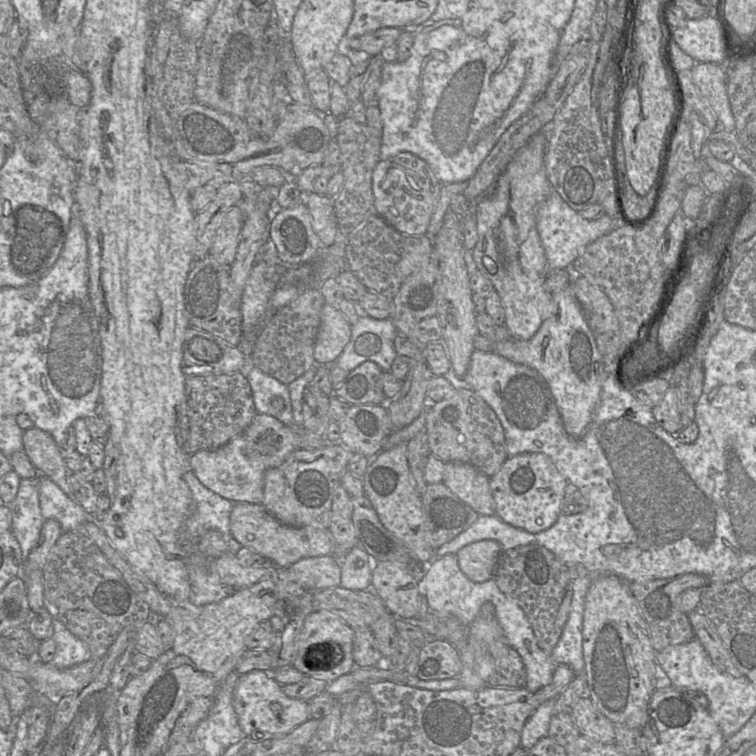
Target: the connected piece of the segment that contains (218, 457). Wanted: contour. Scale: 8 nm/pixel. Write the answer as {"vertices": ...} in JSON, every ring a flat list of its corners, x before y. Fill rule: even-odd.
{"vertices":[[256,414,244,432,224,446,192,454,190,470,207,489,233,503,262,504,265,472,282,465,294,450,290,427,270,415]]}

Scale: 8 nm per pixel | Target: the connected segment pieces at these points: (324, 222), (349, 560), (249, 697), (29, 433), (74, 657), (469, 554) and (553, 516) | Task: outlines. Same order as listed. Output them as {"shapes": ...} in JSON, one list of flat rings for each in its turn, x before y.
{"shapes":[[[309,193,305,194,303,204,311,215,313,230,320,238,323,246,331,246,338,232,332,199,325,194]],[[359,545,337,559,341,569,340,587,349,590,371,589,372,571,377,560]],[[261,670,241,675,233,703,243,732,256,740,279,738,311,718,309,702,289,697,270,673]],[[35,427,25,430,23,450,39,473,51,479,72,498,69,484,71,471,64,462,62,448,48,432]],[[54,618,51,639,55,642,55,656,51,664,57,668,68,669,93,658,87,645]],[[482,540,468,544,455,555,463,574,474,583,492,579,502,548,494,540]],[[523,453,518,454,513,457,508,457,508,459,503,463,500,470,490,477,490,489,493,496,494,504,495,504,495,515,503,520,505,523,510,524,516,528,520,528,530,533,537,533,544,531,550,528,562,514,562,500,565,493,565,488,568,485,568,481,560,474,555,464,552,460,542,453]]]}

